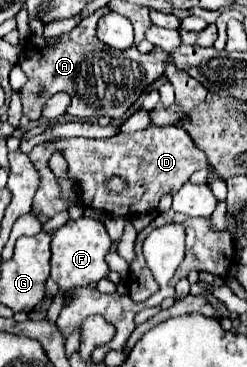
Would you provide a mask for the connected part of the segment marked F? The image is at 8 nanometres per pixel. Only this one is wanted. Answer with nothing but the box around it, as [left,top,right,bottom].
[52,217,112,289]

